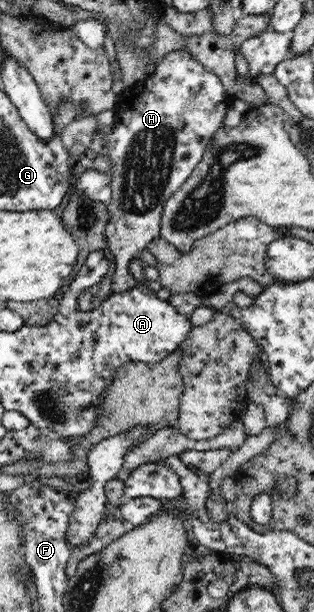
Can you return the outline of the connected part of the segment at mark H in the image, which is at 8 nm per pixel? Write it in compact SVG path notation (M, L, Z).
M174 50L166 54L155 67L155 71L152 74L148 74L143 80L140 80L131 87L126 88L117 97L118 105L114 109L115 123L112 125L113 129L111 133L105 138L105 151L106 156L110 156L110 161L113 164L113 169L108 171L111 176L112 193L111 199L107 203L108 213L110 213L110 221L104 229L105 239L111 252L111 264L114 265L114 275L112 275L112 293L124 293L135 284L135 279L133 275L129 272L129 263L136 258L136 255L140 255L142 251L147 249L157 238L161 237L160 227L161 227L161 217L162 209L164 209L164 204L170 195L174 191L178 191L178 188L182 186L195 171L196 167L199 166L200 160L204 157L206 151L206 143L212 139L216 134L216 131L223 125L223 121L230 109L230 105L236 101L236 97L229 95L225 90L225 86L222 85L221 78L207 70L198 60L194 60L192 54L188 54L188 50Z

